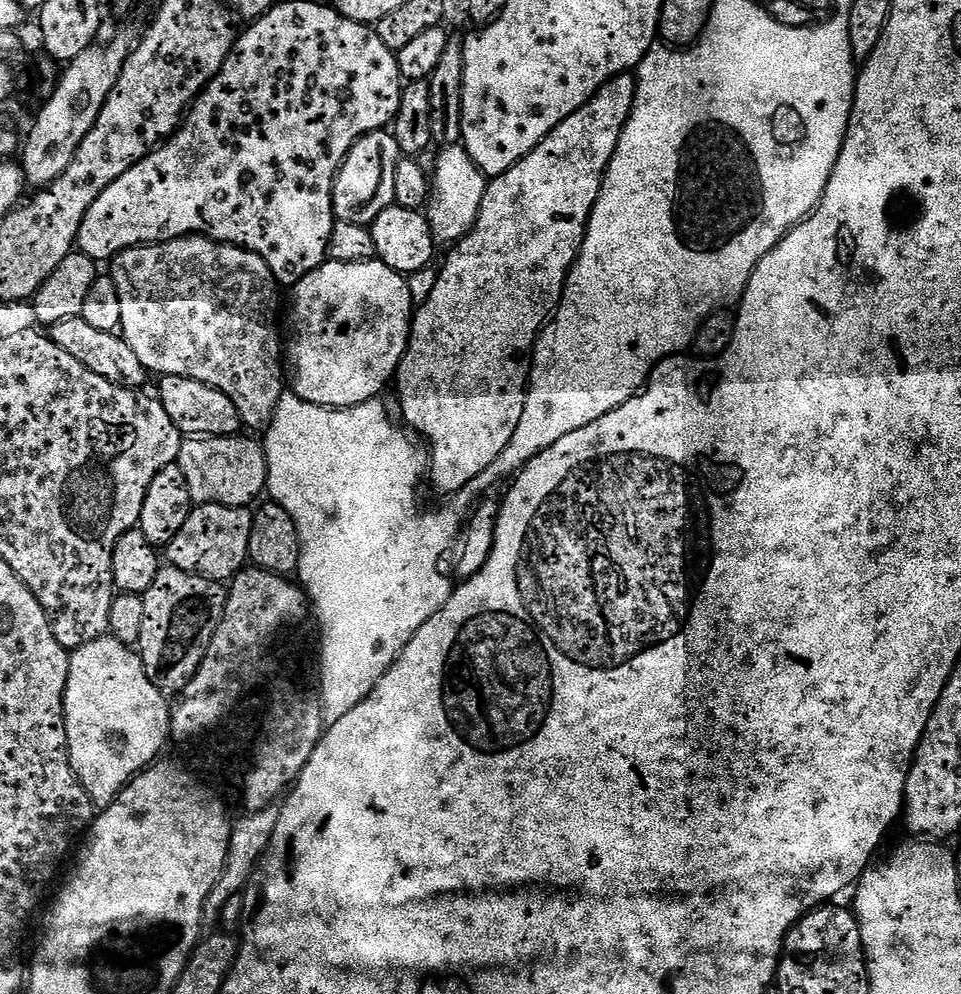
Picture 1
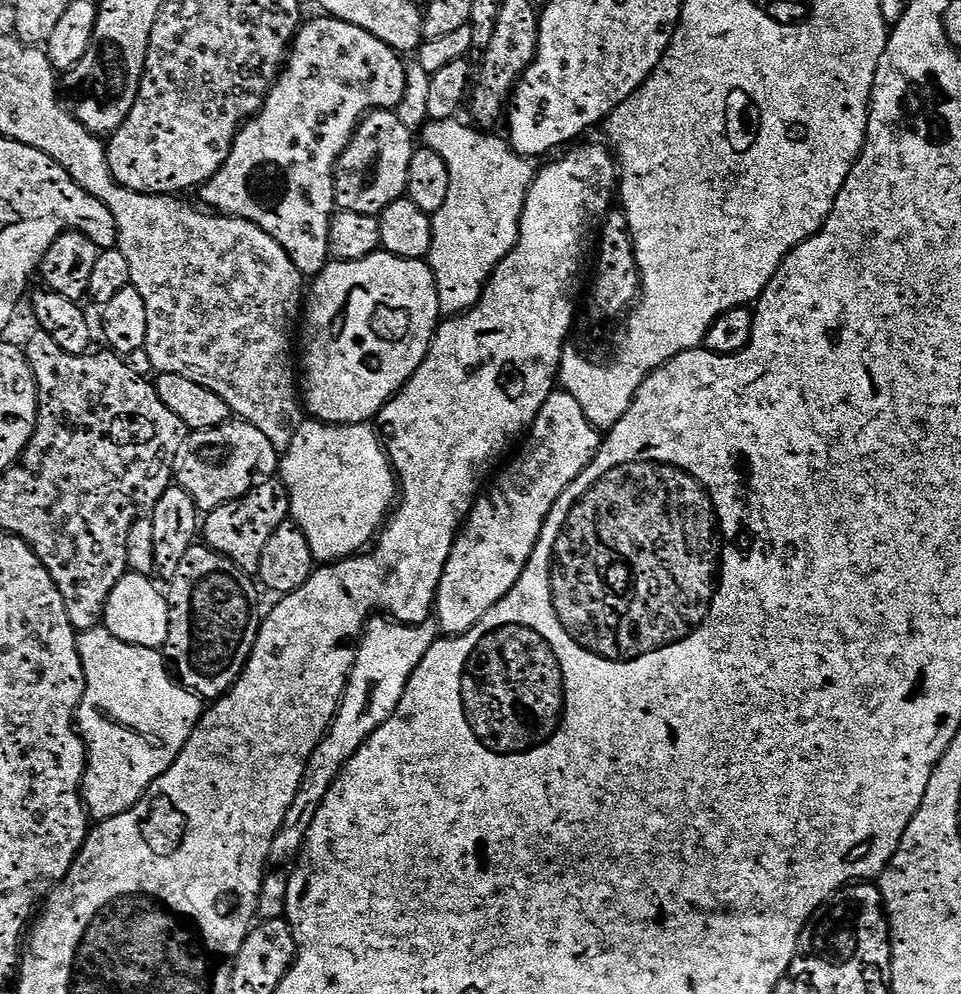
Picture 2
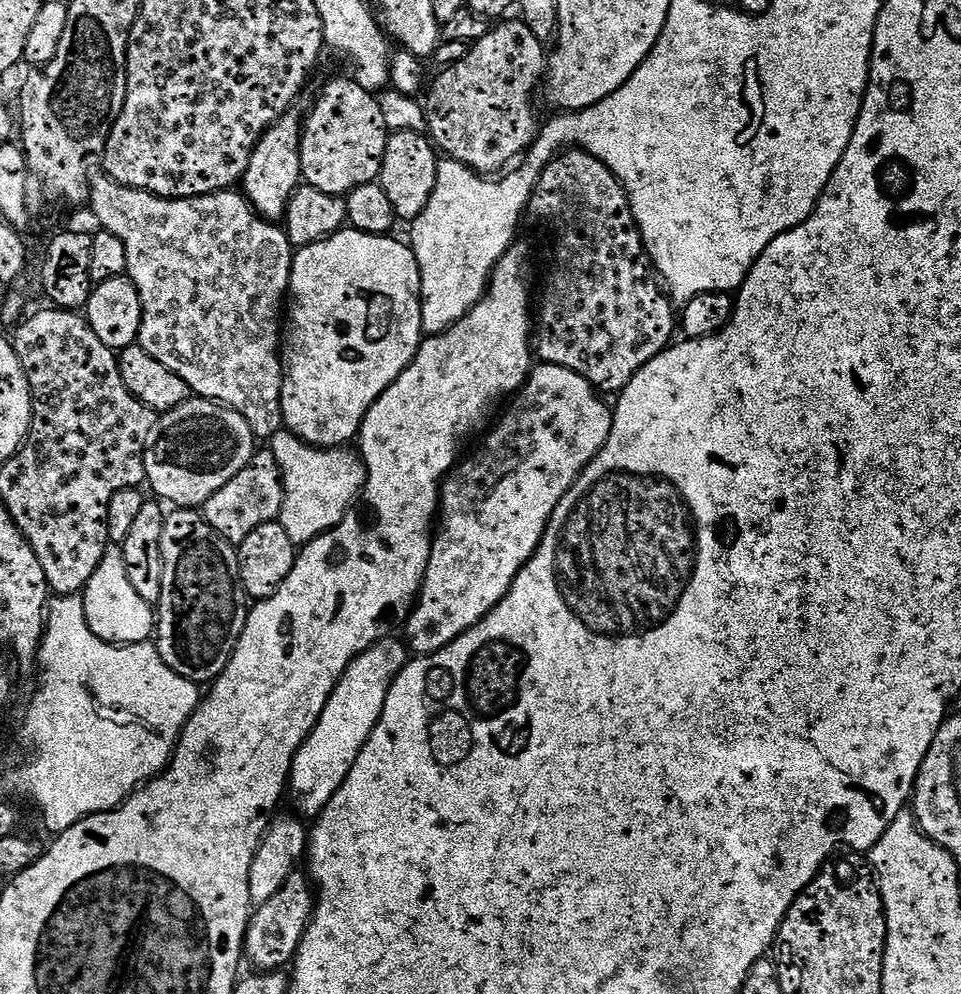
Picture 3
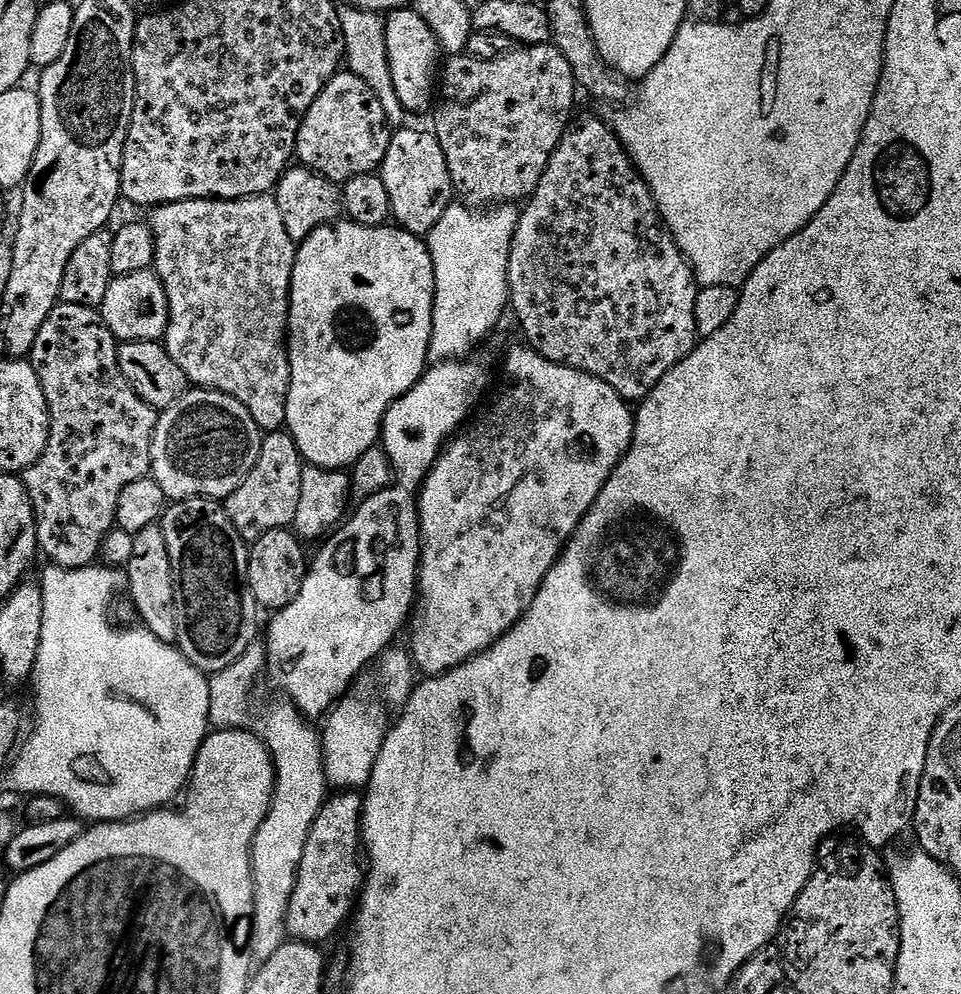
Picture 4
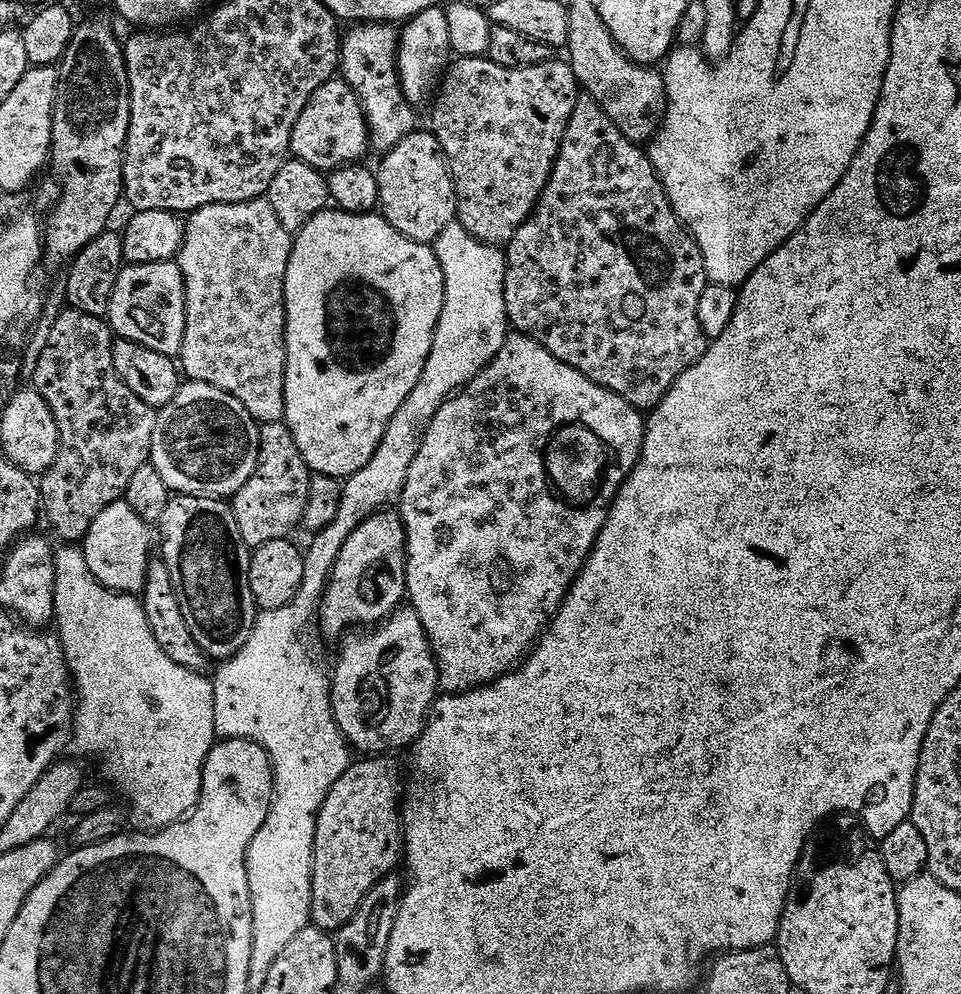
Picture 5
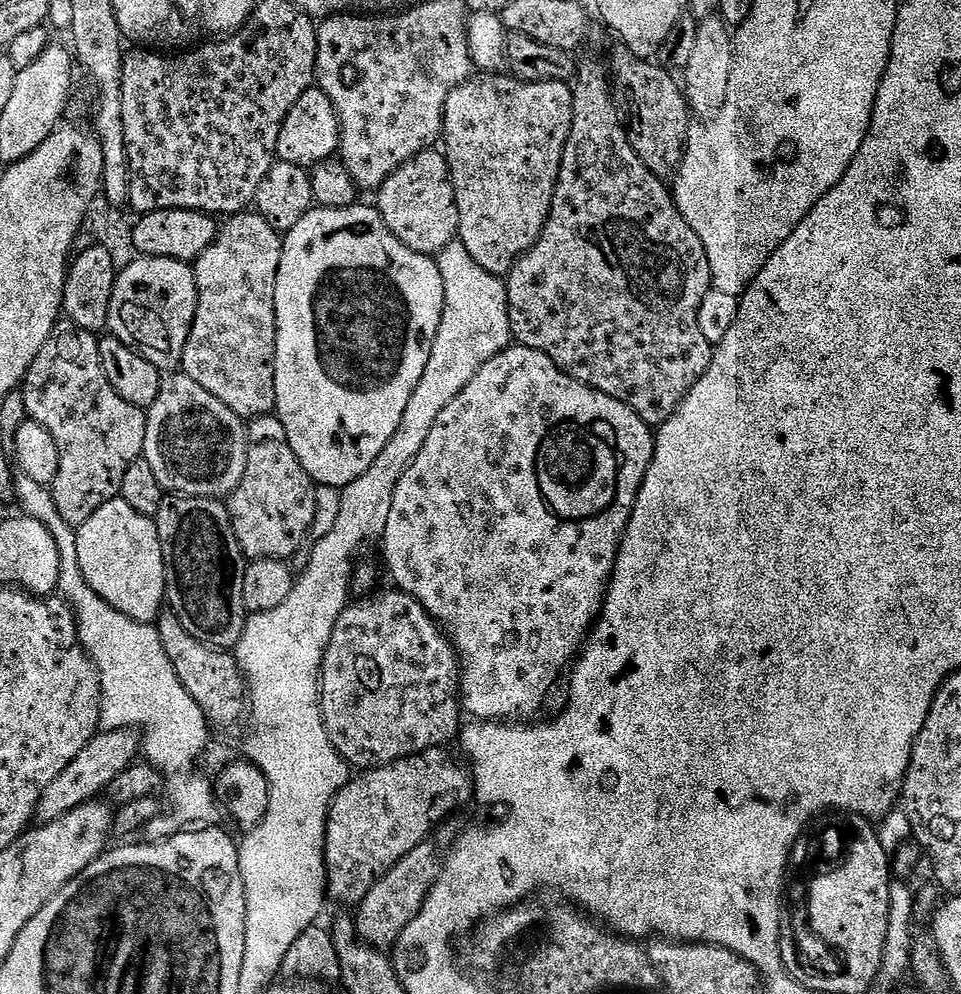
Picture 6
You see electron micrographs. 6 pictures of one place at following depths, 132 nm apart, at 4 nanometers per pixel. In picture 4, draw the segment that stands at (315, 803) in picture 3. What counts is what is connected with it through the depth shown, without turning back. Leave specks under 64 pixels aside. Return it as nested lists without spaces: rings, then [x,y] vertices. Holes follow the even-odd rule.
[[[349,691],[323,721],[324,773],[329,785],[336,790],[360,790],[368,785],[390,727],[385,705],[375,695],[356,691]]]

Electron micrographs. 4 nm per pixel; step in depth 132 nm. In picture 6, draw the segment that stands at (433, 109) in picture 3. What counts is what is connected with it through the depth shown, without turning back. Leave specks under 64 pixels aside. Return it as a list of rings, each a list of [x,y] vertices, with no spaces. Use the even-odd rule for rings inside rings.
[[[476,74],[473,80],[465,79],[452,89],[446,100],[444,111],[444,130],[442,148],[448,157],[448,166],[452,170],[452,184],[456,188],[456,205],[460,211],[460,231],[458,239],[470,250],[470,258],[478,262],[495,276],[507,277],[512,265],[525,256],[538,242],[542,230],[548,221],[552,209],[552,200],[556,197],[556,183],[560,177],[560,163],[564,157],[564,147],[572,132],[572,88],[562,80],[518,80],[508,74]]]

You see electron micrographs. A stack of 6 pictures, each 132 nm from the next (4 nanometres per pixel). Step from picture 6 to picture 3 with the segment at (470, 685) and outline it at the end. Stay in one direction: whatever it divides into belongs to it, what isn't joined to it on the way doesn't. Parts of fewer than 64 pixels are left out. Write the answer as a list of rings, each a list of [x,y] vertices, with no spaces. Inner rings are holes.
[[[537,363],[528,379],[525,380],[524,387],[511,401],[513,404],[509,406],[508,413],[501,418],[500,425],[485,438],[484,445],[465,464],[464,461],[457,463],[456,467],[448,473],[442,485],[442,516],[444,512],[444,521],[441,524],[439,521],[438,531],[435,533],[432,542],[430,562],[424,575],[424,584],[420,588],[420,595],[406,621],[406,627],[408,627],[406,644],[413,653],[429,656],[431,652],[442,650],[450,642],[457,640],[466,630],[473,628],[483,616],[490,614],[495,604],[500,603],[500,599],[510,590],[516,575],[522,571],[528,559],[535,554],[536,547],[545,539],[544,531],[548,528],[548,519],[555,514],[556,507],[565,503],[564,496],[583,474],[584,467],[600,453],[602,446],[610,438],[613,409],[609,405],[607,408],[599,398],[601,399],[597,389],[592,387],[592,383],[579,376],[574,370],[563,368],[557,364]]]

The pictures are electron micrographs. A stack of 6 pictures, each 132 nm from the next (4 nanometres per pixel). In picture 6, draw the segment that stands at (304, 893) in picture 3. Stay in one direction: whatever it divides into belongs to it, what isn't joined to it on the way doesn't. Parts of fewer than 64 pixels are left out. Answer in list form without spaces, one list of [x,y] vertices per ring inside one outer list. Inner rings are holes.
[[[436,750],[415,752],[389,764],[377,763],[361,776],[353,775],[344,784],[328,807],[328,829],[324,835],[324,865],[328,868],[327,895],[340,904],[359,906],[370,894],[370,890],[395,866],[414,846],[425,843],[432,827],[444,820],[460,804],[463,796],[471,797],[474,792],[471,783],[464,784],[464,768],[456,760],[447,760]]]

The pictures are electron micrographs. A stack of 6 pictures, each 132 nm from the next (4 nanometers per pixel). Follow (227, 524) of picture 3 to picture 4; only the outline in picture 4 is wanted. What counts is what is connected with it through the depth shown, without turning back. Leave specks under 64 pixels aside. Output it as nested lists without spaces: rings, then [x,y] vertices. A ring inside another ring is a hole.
[[[286,430],[269,432],[260,441],[260,457],[248,477],[226,497],[226,511],[234,530],[245,542],[255,542],[262,534],[279,528],[291,529],[298,512],[302,478],[306,465],[294,438]]]

